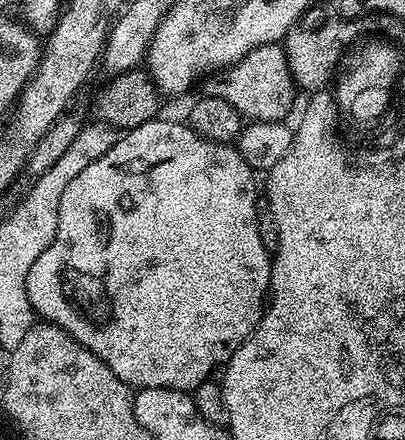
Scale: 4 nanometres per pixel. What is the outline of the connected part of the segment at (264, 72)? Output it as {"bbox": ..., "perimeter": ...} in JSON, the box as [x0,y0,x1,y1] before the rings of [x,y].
{"bbox":[206,43,297,123],"perimeter":[[[282,43],[257,46],[249,54],[245,54],[245,58],[229,65],[218,78],[208,79],[206,84],[206,95],[225,98],[225,102],[229,102],[229,106],[233,106],[233,110],[237,110],[240,116],[248,121],[261,123],[286,121],[286,116],[295,104],[295,92],[297,93],[297,85],[291,77]]]}

